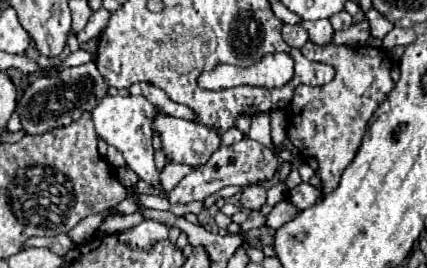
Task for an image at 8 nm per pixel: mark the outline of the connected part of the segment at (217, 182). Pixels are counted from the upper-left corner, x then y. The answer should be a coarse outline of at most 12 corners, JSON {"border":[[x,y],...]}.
{"border":[[250,138],[220,146],[166,198],[202,202],[270,180],[278,158]]}

